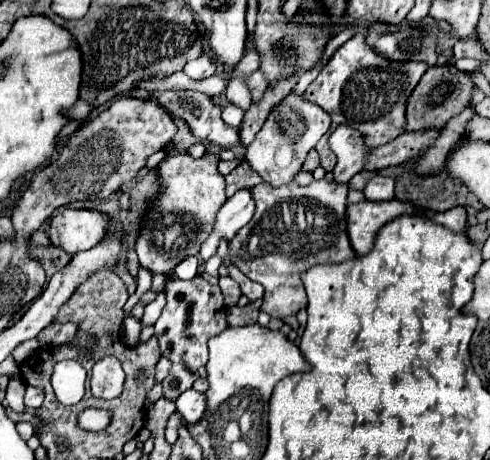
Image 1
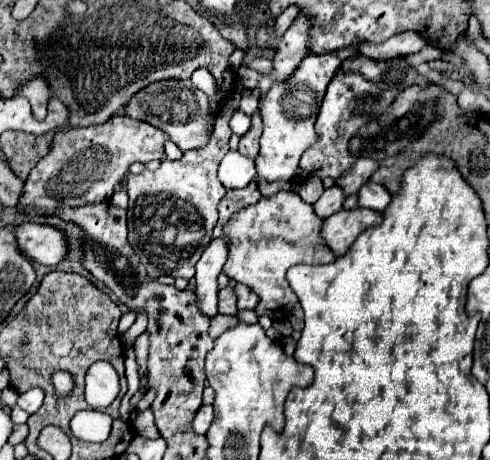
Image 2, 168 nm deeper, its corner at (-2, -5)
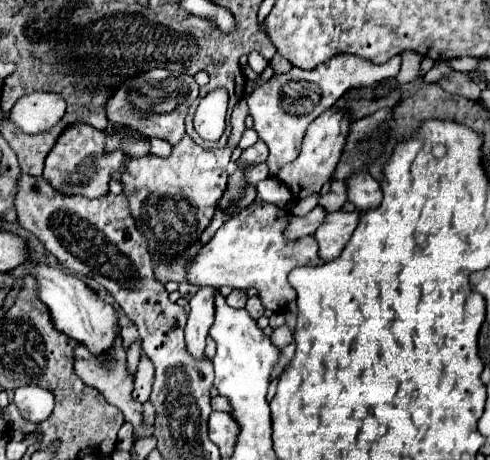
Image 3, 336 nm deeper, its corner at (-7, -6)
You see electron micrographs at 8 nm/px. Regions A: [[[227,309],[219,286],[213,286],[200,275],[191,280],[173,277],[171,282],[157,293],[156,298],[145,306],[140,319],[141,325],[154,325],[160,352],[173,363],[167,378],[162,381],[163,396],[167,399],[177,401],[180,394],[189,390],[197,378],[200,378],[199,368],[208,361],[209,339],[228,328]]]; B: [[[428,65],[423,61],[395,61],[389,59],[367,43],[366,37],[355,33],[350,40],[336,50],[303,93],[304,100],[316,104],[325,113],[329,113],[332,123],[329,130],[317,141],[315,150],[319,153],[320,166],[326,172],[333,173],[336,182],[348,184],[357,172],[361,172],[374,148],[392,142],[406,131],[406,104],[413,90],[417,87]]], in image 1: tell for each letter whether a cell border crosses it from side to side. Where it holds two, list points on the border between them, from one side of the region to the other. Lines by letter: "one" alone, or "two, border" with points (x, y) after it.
A: two, border (165, 286), (165, 303), (154, 324)
B: two, border (373, 149), (356, 129), (340, 124), (327, 137), (328, 147), (336, 158), (332, 170)

